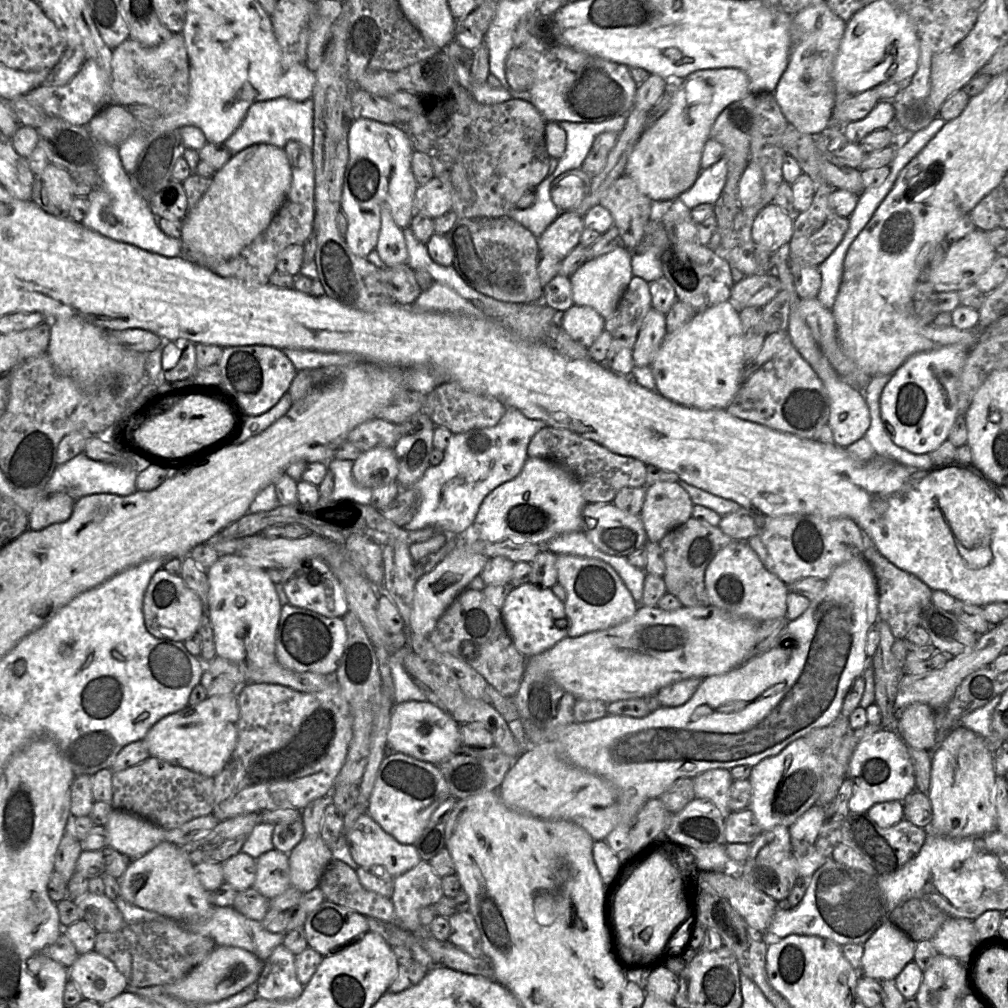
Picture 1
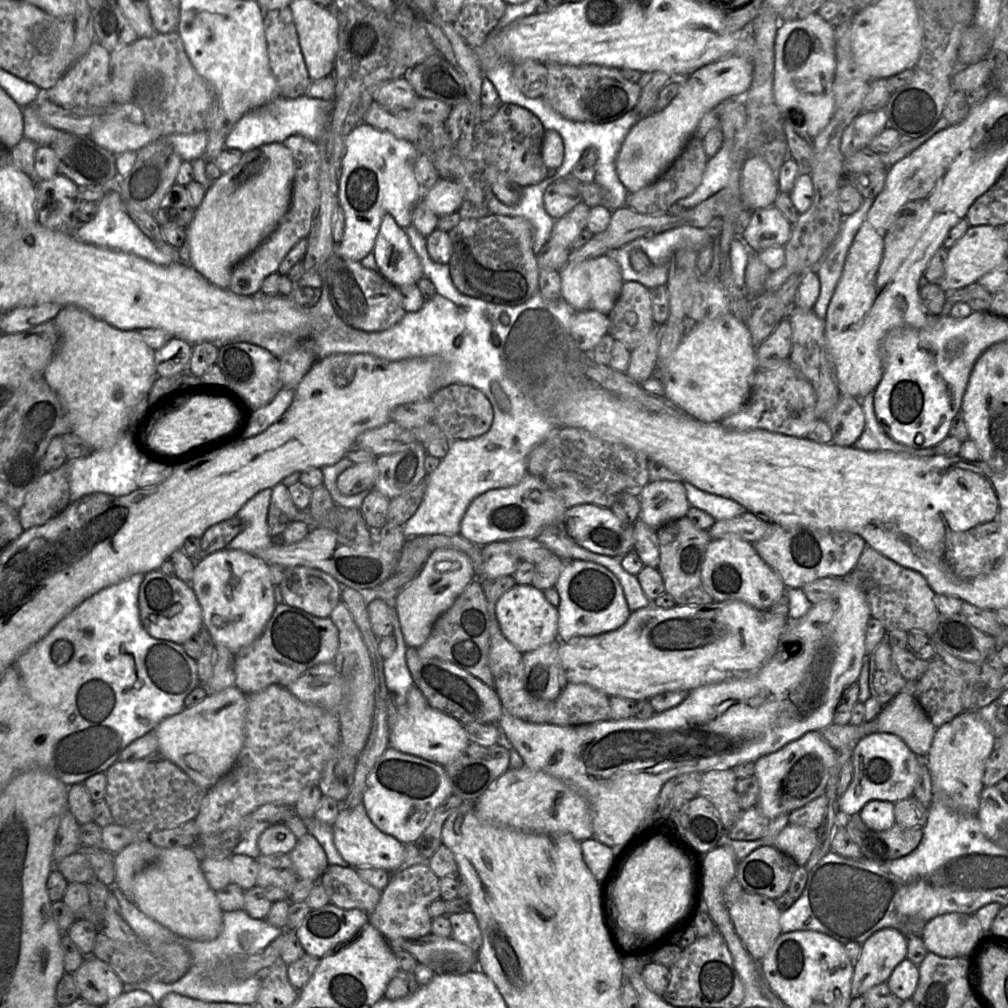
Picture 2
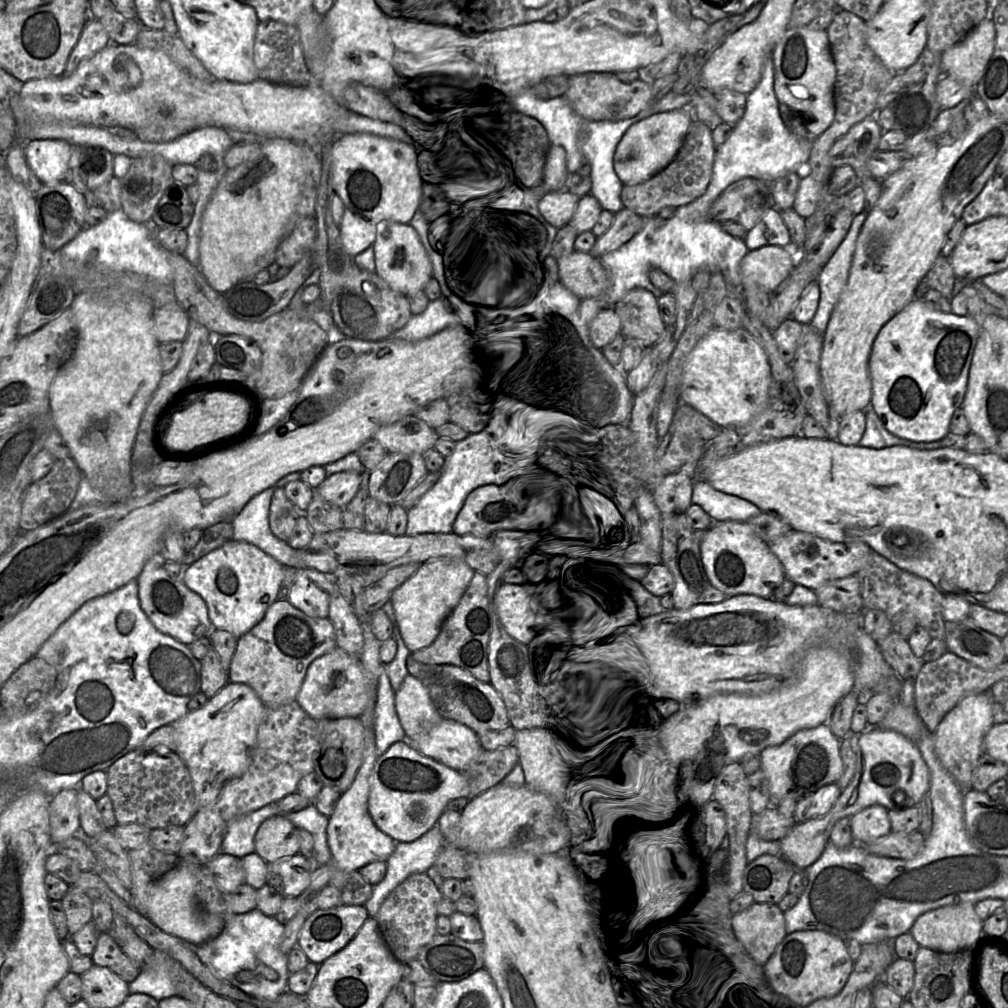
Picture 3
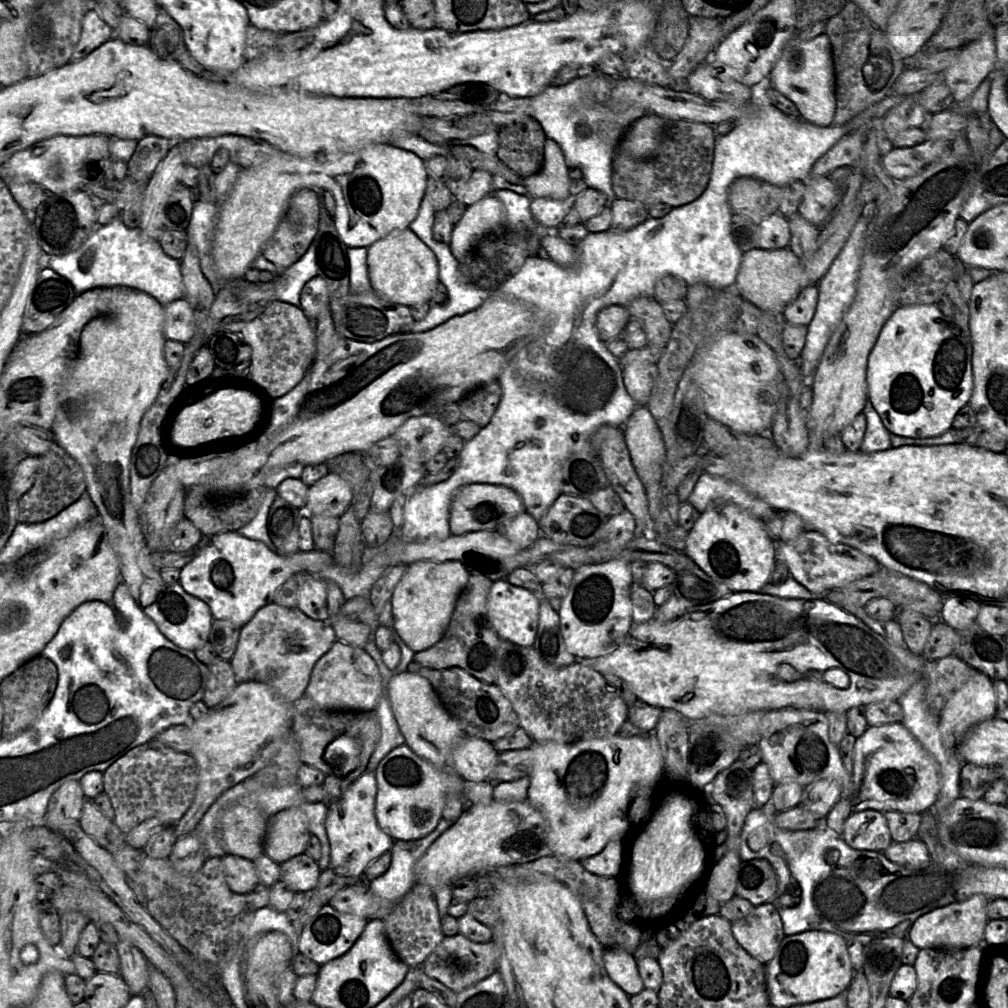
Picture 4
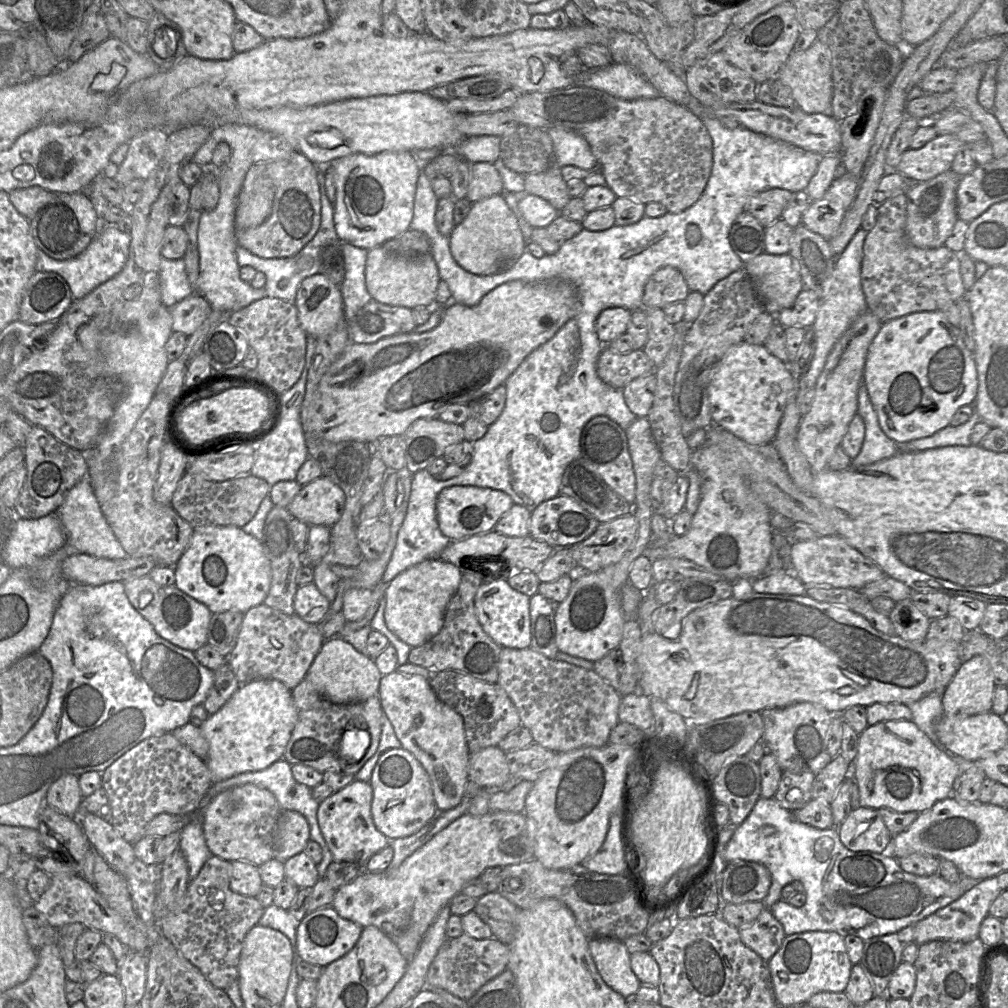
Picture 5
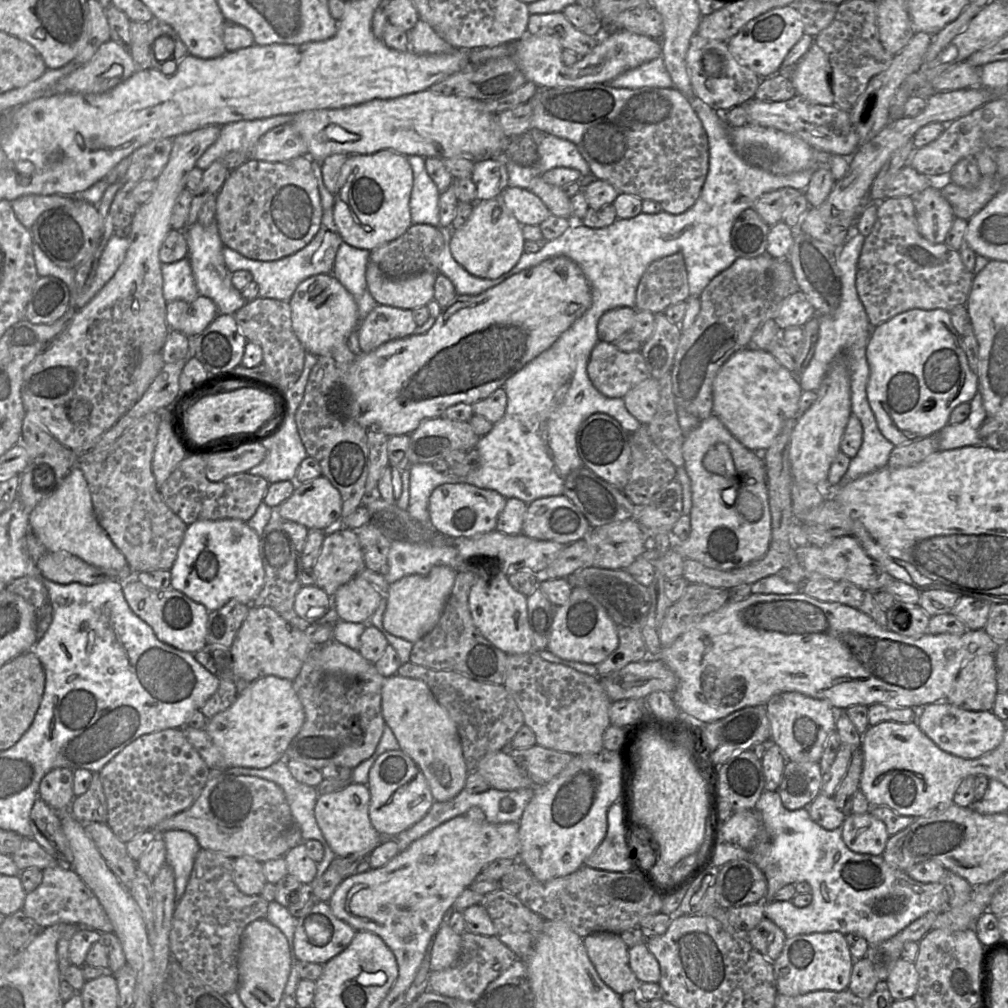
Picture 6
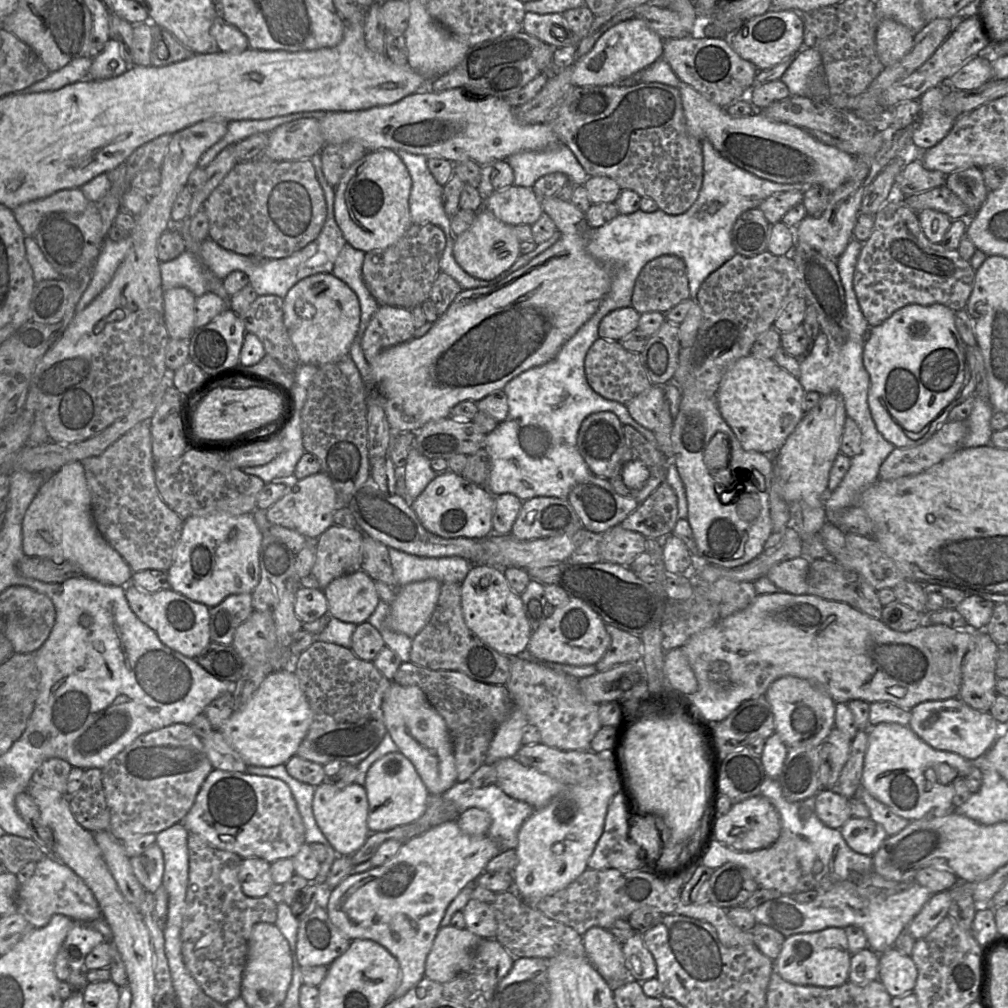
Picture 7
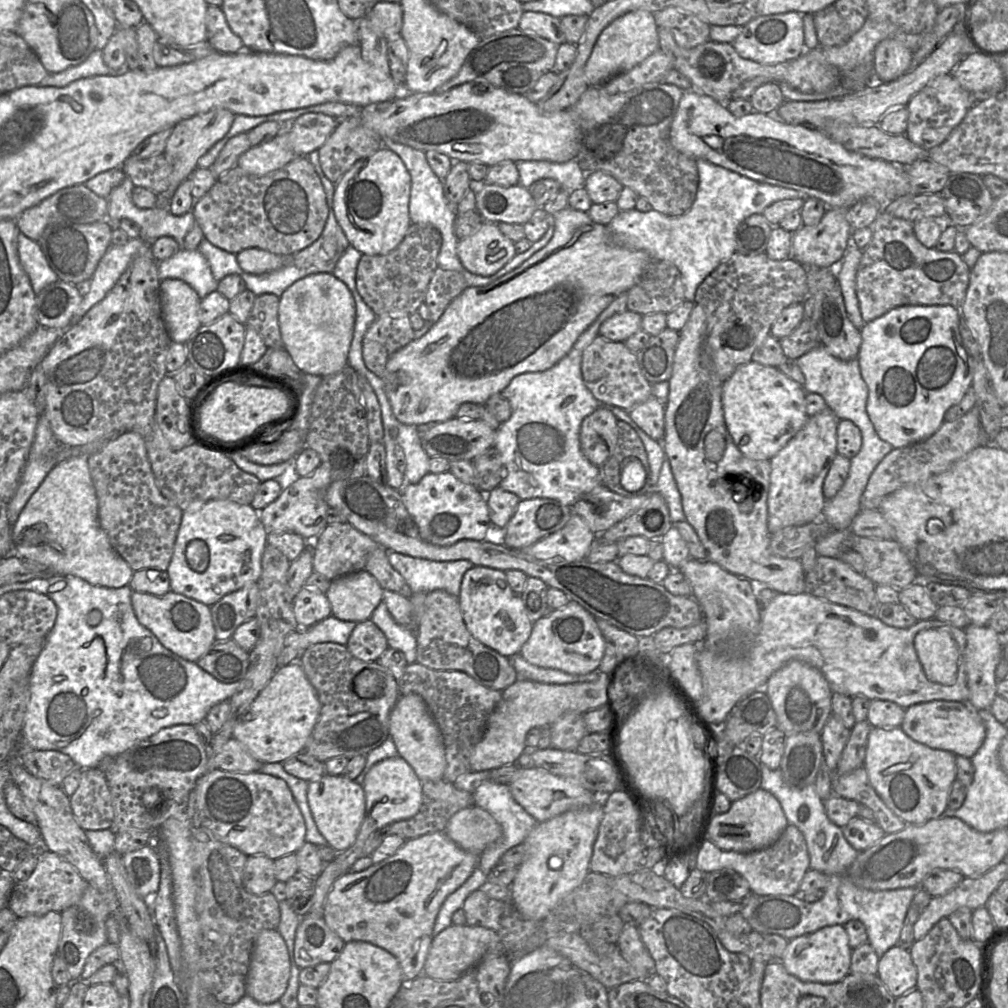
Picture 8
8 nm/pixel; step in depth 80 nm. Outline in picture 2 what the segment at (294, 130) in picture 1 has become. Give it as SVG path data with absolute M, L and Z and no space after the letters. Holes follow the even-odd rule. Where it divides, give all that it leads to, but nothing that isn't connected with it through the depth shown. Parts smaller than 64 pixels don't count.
M278 96L273 100L248 111L230 130L225 146L247 152L266 143L280 142L294 134L317 141L328 127L328 114L331 113L332 100L308 97Z

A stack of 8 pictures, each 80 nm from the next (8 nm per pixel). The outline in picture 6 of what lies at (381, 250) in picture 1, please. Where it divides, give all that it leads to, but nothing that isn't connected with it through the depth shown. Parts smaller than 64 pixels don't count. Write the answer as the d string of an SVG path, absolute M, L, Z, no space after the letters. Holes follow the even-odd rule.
M369 261L366 269L368 289L378 305L410 310L427 306L434 299L436 275L433 272L423 272L393 279L387 277L372 261Z

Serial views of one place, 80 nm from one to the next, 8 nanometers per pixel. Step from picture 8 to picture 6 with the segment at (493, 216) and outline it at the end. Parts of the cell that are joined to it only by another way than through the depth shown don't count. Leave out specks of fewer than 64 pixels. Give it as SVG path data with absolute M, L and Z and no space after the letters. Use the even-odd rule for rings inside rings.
M508 186L500 199L521 225L539 225L552 215L542 200L527 188Z

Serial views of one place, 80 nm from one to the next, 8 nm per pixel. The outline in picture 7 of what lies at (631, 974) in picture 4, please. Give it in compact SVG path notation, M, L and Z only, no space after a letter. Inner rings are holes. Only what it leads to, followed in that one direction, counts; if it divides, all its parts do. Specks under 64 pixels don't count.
M592 927L583 934L586 957L614 990L634 980L626 967L622 944L609 930Z

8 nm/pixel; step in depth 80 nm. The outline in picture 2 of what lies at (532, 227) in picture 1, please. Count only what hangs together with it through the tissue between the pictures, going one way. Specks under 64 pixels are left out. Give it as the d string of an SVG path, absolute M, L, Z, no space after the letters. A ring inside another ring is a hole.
M548 175L537 184L529 185L521 189L521 198L515 205L509 206L501 202L486 187L486 206L490 214L500 216L519 216L528 219L534 227L533 251L538 254L544 243L551 236L555 220L546 212L543 204L543 195L546 188L554 181Z

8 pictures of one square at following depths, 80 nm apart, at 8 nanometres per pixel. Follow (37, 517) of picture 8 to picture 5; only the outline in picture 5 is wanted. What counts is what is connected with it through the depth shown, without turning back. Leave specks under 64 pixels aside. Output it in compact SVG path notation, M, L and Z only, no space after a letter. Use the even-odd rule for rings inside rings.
M89 475L76 484L65 496L63 503L55 512L58 514L66 533L66 544L76 551L94 557L123 559L126 551L111 532L94 494Z

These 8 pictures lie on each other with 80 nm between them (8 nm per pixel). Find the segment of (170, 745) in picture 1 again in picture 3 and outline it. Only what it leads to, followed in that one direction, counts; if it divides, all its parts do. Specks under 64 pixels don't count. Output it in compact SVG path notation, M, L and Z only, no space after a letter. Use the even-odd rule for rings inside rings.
M229 682L215 696L196 711L189 711L184 717L169 724L175 730L174 752L187 766L194 786L197 809L214 802L223 787L232 779L240 777L251 763L251 752L255 746L259 725L267 711L266 705L248 685Z

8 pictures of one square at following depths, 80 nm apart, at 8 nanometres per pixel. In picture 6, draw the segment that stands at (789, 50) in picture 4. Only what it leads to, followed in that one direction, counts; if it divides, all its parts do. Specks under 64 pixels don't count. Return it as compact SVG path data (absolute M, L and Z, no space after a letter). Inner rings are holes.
M816 43L789 71L789 77L799 96L815 104L834 105L829 58Z

